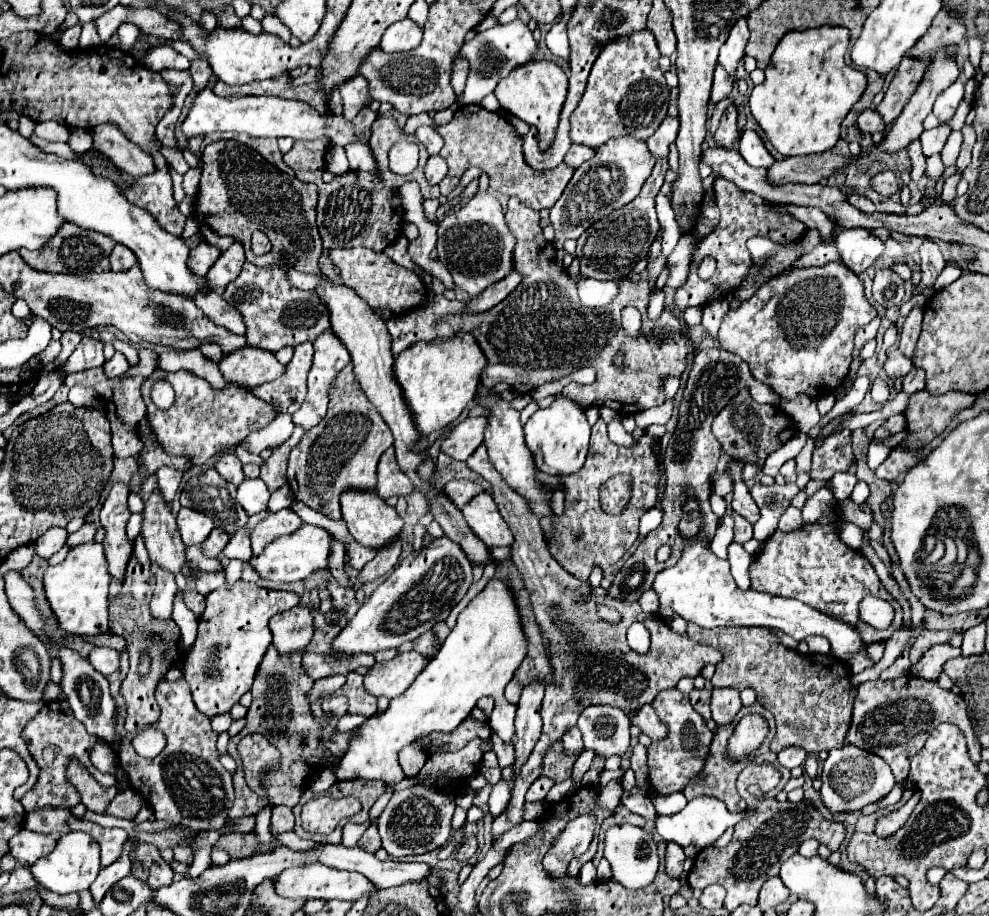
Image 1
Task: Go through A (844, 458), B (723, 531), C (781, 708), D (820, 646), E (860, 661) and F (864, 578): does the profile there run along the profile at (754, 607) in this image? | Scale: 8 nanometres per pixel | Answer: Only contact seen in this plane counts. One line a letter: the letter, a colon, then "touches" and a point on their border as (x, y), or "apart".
A: apart
B: touches (714, 553)
C: touches (727, 626)
D: touches (823, 637)
E: touches (855, 654)
F: touches (815, 609)

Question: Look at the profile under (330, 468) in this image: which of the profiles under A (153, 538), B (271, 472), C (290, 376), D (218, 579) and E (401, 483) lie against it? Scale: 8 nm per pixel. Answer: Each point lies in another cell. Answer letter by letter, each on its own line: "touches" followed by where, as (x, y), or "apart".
A: apart
B: touches (289, 454)
C: apart
D: apart
E: touches (377, 466)

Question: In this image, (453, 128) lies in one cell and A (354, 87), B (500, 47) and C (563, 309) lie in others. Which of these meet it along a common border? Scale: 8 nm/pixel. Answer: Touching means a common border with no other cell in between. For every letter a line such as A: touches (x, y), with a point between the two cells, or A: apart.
A: apart
B: touches (469, 104)
C: touches (524, 203)

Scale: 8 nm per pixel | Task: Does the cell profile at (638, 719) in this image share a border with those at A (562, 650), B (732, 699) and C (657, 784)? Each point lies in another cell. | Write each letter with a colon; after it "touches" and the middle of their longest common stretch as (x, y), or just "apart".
A: touches (639, 706)
B: apart
C: touches (660, 722)

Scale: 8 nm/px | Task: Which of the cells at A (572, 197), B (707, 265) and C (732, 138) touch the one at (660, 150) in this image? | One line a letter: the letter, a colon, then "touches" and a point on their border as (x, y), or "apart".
A: touches (632, 199)
B: apart
C: apart

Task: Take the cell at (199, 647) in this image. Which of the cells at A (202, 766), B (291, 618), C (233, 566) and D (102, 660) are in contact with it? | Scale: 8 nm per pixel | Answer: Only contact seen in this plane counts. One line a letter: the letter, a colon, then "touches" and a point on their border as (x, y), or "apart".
A: touches (193, 700)
B: touches (274, 615)
C: touches (233, 582)
D: apart

